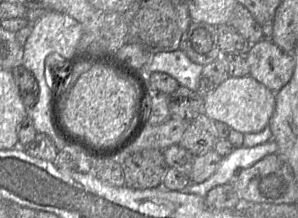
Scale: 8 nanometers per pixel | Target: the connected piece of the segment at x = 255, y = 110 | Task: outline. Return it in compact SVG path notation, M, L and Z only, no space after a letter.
M251 75L230 76L203 99L203 113L211 120L220 121L231 129L246 133L257 133L269 125L275 110L275 93Z

